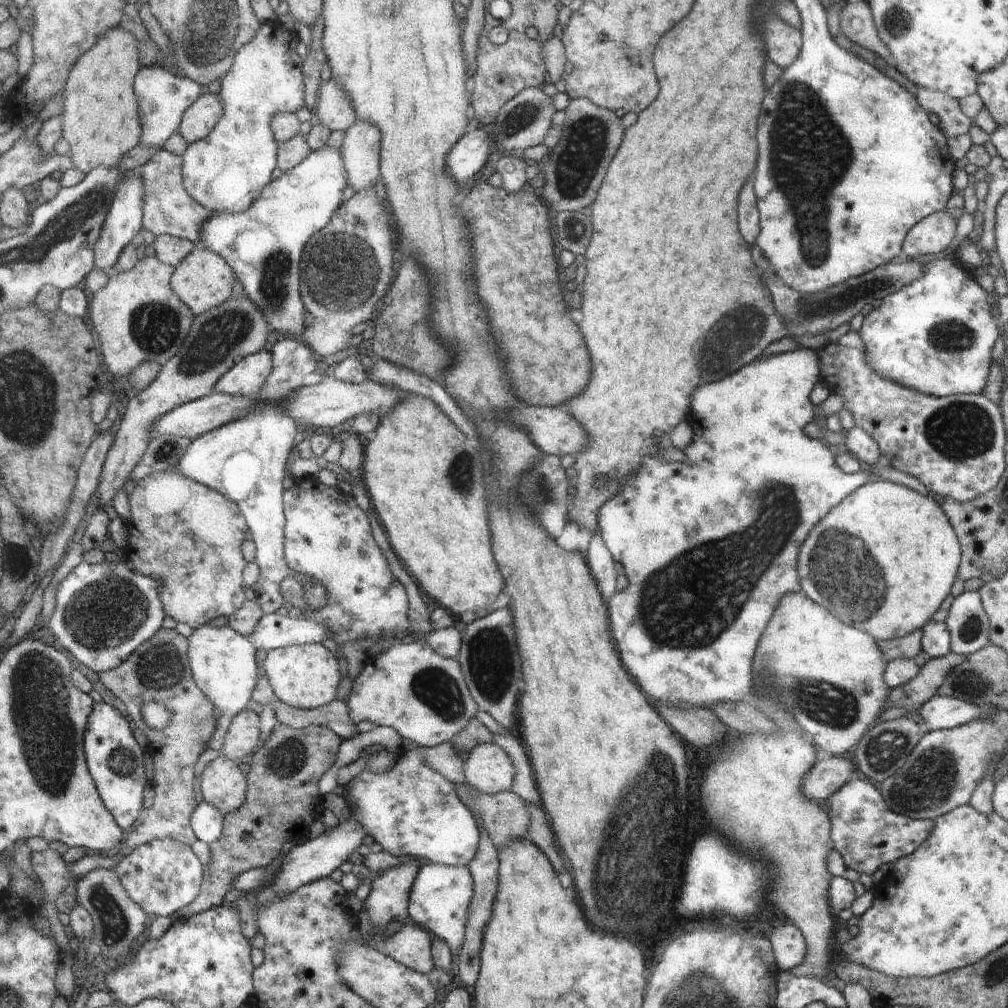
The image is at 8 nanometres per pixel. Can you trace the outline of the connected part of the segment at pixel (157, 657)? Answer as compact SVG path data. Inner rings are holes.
M162 627L152 638L140 645L136 652L133 652L132 656L129 656L128 660L122 662L117 669L100 674L101 682L125 703L130 718L147 734L152 744L155 765L152 784L156 790L156 796L154 804L145 812L144 822L122 844L120 850L123 851L123 856L120 857L116 854L108 859L102 854L87 855L73 864L68 864L70 876L81 878L94 869L105 867L107 864L110 867L115 867L117 862L121 862L139 846L152 842L154 839L172 839L187 845L196 844L196 836L194 836L195 832L192 827L193 812L197 808L196 798L194 798L194 786L192 786L194 766L196 766L196 760L200 758L200 754L206 750L208 742L211 742L210 736L213 736L214 728L217 728L217 726L216 720L214 720L213 702L201 690L201 687L196 686L189 665L188 646L188 638L178 633L176 629ZM154 701L166 704L171 712L170 724L161 731L158 729L154 730L149 724L146 724L142 712L144 704Z

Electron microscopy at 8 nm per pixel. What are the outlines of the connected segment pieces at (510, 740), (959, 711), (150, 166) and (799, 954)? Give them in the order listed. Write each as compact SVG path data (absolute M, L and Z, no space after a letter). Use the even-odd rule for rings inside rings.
M493 734L496 744L503 746L503 749L513 758L517 772L514 776L512 791L520 798L523 798L530 805L541 806L540 794L536 790L536 783L529 756L526 756L524 749L518 744L514 736L499 737Z
M936 693L930 700L927 700L920 706L918 712L922 718L923 733L928 731L935 731L940 729L952 729L954 727L969 723L971 720L980 720L982 717L989 717L995 713L996 707L983 707L976 706L968 701L963 701L954 697L942 696Z
M162 149L143 165L143 181L145 186L145 226L154 235L170 234L189 240L198 246L199 230L210 211L196 202L183 185L181 173L182 157Z
M792 922L782 923L770 937L773 955L780 967L786 972L800 965L806 956L806 942L801 930Z

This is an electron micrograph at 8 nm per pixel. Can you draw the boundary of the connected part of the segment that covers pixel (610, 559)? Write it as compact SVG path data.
M597 532L592 533L589 547L586 550L586 558L588 558L588 566L590 566L590 572L599 591L602 592L604 598L609 600L616 592L618 575L614 569L614 557L604 544L603 537Z

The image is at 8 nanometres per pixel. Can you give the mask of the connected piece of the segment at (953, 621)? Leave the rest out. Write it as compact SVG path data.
M964 591L953 598L948 620L950 650L957 655L969 655L990 644L990 622L979 591Z

